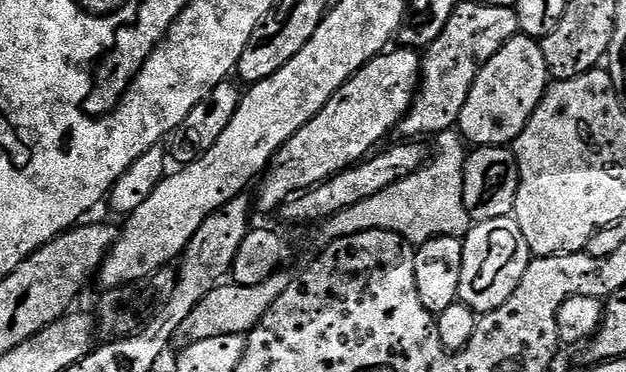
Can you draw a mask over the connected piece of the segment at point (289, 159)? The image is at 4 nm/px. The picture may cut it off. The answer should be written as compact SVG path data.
M388 49L375 55L365 67L358 69L358 73L354 73L352 78L346 81L346 85L342 85L342 89L338 89L338 93L334 93L334 97L326 101L323 109L310 121L306 121L306 125L302 125L302 129L298 129L298 133L294 133L294 137L286 141L286 145L280 147L280 152L272 160L255 188L257 191L256 195L254 194L254 207L257 212L279 212L281 205L292 196L317 187L319 183L334 178L340 171L371 156L385 142L383 139L391 131L395 132L399 128L404 116L412 108L412 102L416 100L422 75L422 55L416 49L392 50Z

